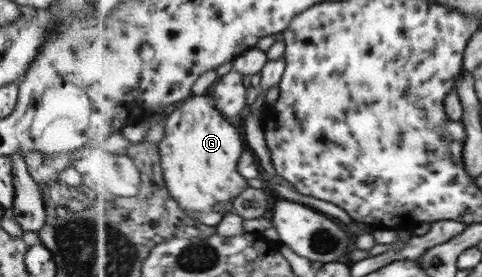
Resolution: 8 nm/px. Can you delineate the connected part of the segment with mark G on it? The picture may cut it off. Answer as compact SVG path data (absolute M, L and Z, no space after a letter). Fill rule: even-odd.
M192 95L168 116L165 138L161 141L159 151L170 195L182 209L213 212L215 204L224 204L231 198L235 200L249 188L247 178L239 169L246 146L241 133L242 130L233 126L204 95Z

